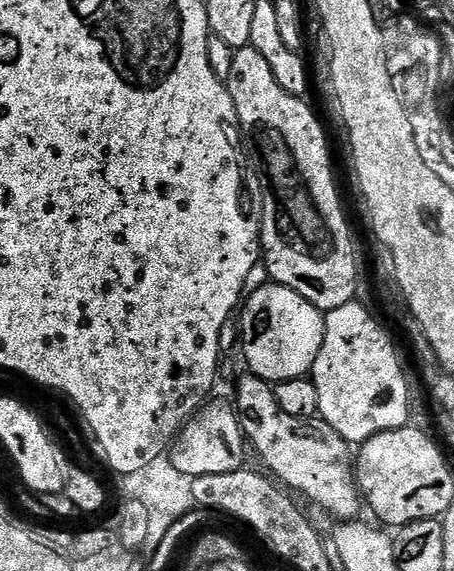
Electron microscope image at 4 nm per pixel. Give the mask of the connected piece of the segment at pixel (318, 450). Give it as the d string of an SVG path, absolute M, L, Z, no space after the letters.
M247 376L236 385L234 408L245 438L264 460L263 468L293 494L309 497L318 508L337 517L337 522L359 518L362 498L356 488L354 453L348 442L322 419L303 421L294 419L294 415L286 415L278 407L275 388L261 377Z

